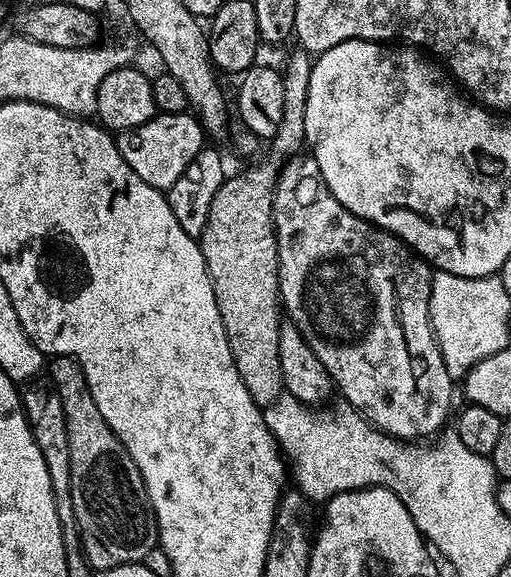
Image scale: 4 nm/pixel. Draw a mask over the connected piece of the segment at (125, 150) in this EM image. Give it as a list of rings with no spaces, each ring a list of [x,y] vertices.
[[[188,111],[173,115],[158,113],[153,119],[138,125],[132,131],[119,132],[115,136],[115,141],[126,165],[130,165],[130,169],[134,169],[134,173],[138,173],[138,177],[142,177],[142,181],[146,181],[146,185],[163,192],[167,192],[168,188],[174,185],[174,181],[178,181],[178,177],[182,177],[186,165],[190,165],[190,161],[194,161],[194,157],[198,157],[200,150],[206,146],[206,136],[203,127],[200,126],[199,119]]]

